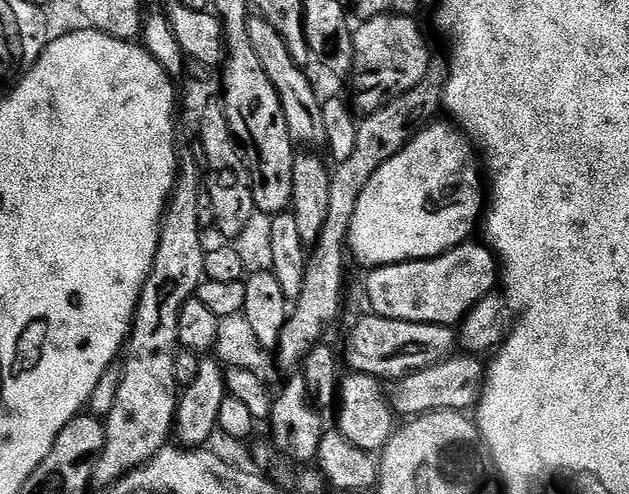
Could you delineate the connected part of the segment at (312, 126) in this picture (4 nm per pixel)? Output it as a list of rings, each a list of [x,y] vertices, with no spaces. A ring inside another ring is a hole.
[[[253,16],[247,24],[247,37],[251,40],[251,48],[255,48],[260,62],[263,63],[263,72],[267,72],[267,80],[271,80],[271,84],[275,84],[275,92],[279,92],[279,104],[283,104],[283,116],[287,116],[287,132],[294,143],[301,148],[324,147],[322,99],[317,98],[317,90],[313,87],[312,80],[305,75],[306,71],[291,58],[283,36],[266,18]]]

